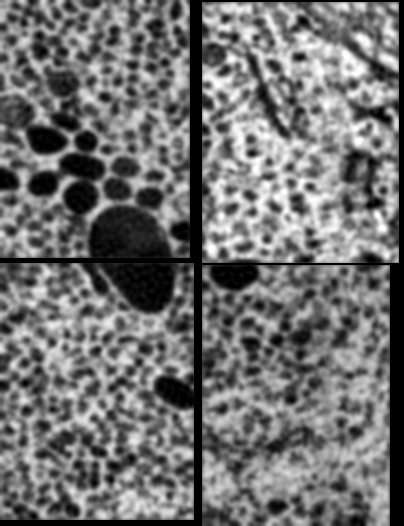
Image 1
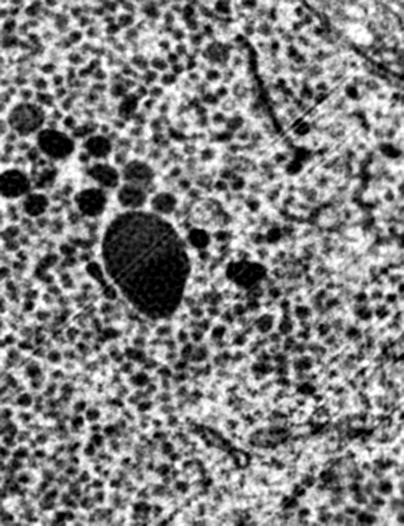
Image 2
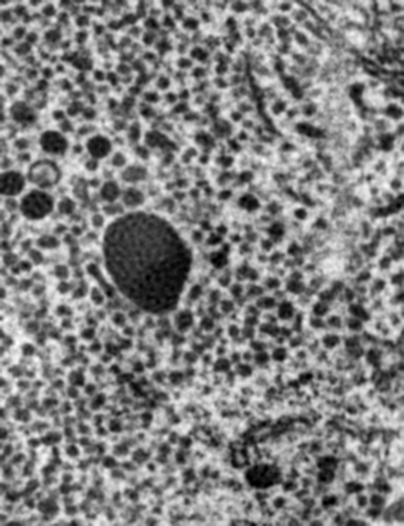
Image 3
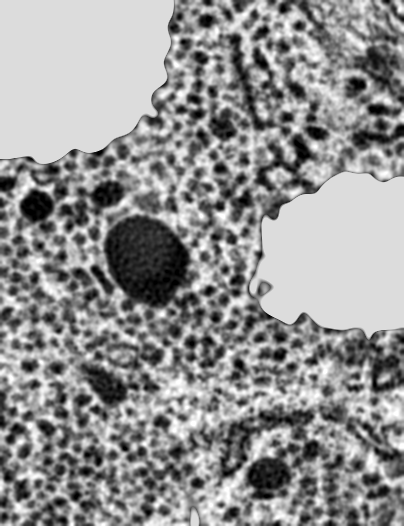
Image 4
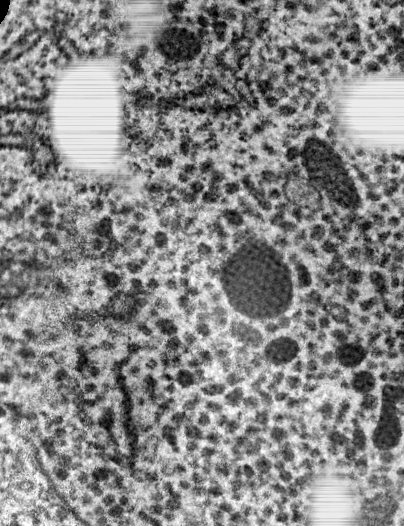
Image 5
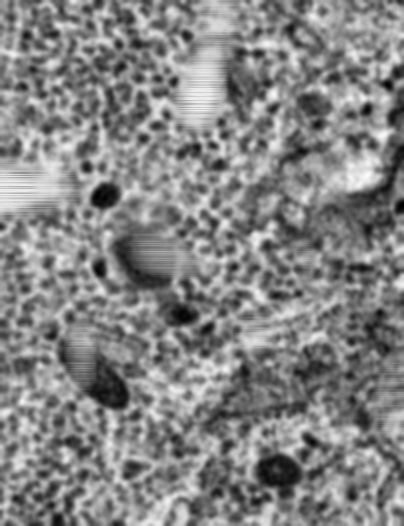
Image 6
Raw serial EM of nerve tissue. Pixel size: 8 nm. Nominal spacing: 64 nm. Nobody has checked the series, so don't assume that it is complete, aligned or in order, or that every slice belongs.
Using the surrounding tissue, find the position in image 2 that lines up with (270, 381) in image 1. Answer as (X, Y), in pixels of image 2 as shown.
(285, 379)

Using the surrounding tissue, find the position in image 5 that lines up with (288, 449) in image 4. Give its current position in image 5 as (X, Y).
(158, 63)

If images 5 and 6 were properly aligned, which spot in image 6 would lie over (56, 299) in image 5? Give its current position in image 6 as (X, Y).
(337, 196)

